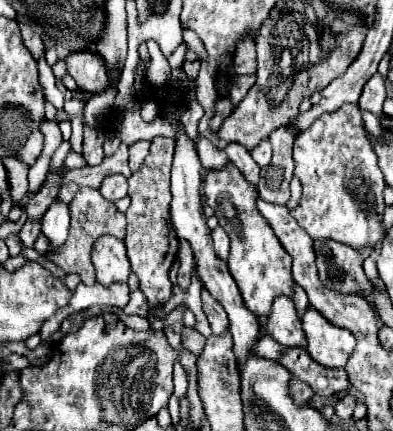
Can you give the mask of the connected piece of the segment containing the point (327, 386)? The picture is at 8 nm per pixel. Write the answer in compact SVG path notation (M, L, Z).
M289 348L281 358L281 366L285 366L293 376L307 382L315 390L315 394L323 398L347 392L351 388L345 370L325 368L317 364L303 348Z

